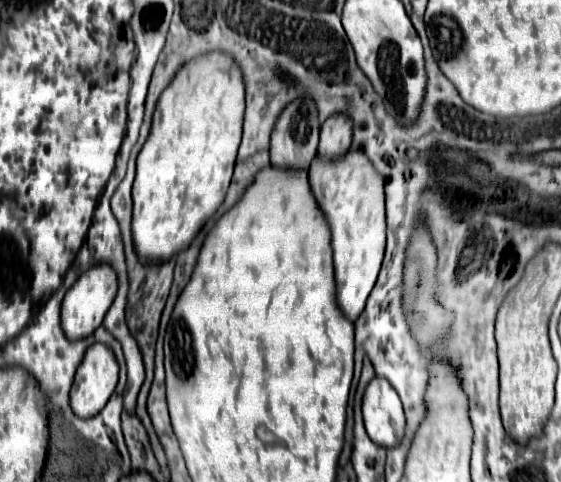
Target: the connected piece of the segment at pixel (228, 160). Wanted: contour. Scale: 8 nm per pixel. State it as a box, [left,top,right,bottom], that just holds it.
[132,52,244,262]

